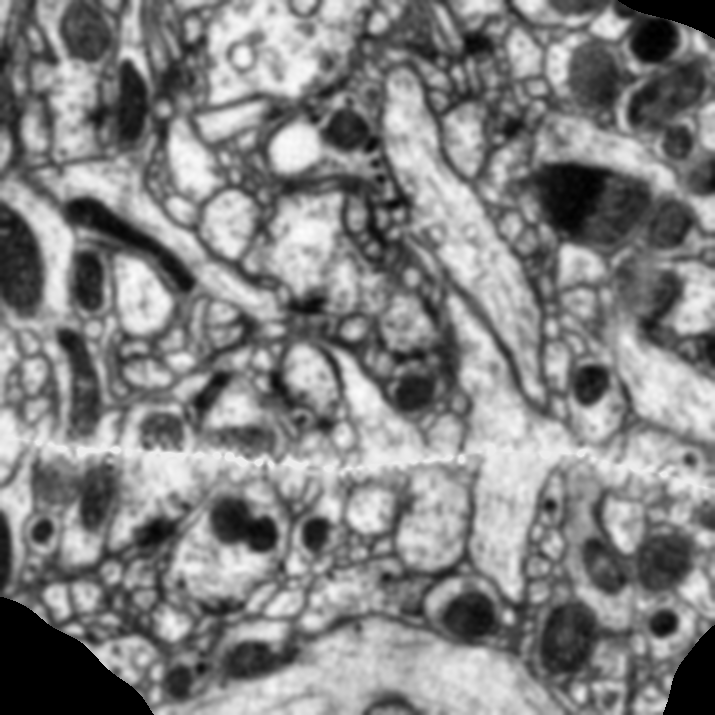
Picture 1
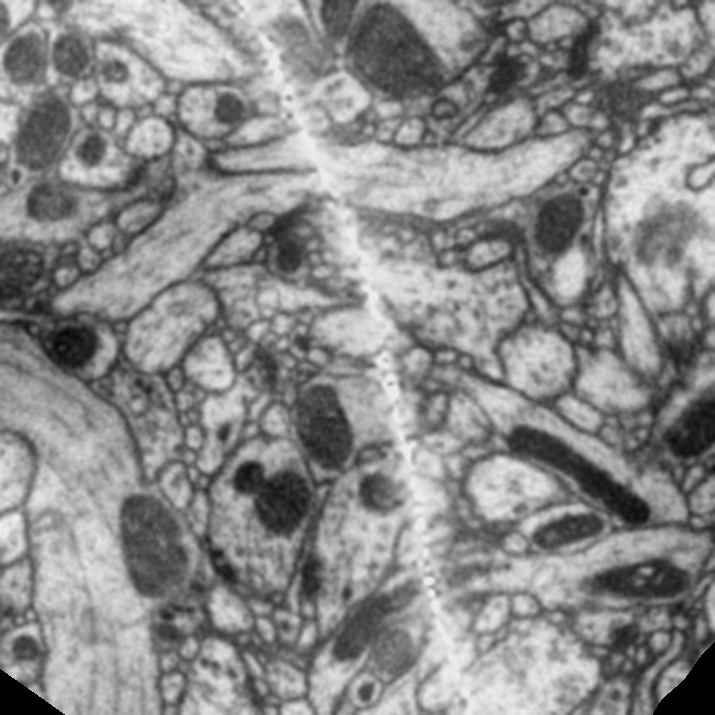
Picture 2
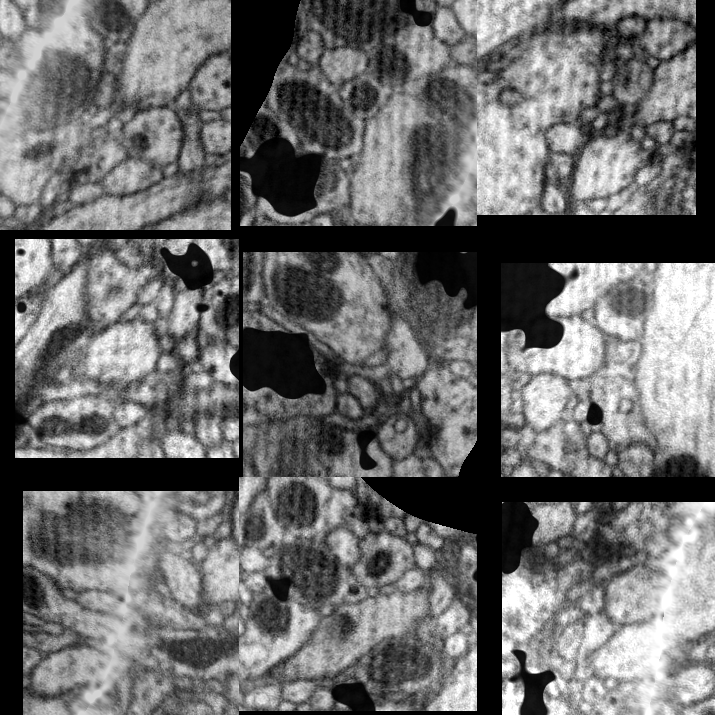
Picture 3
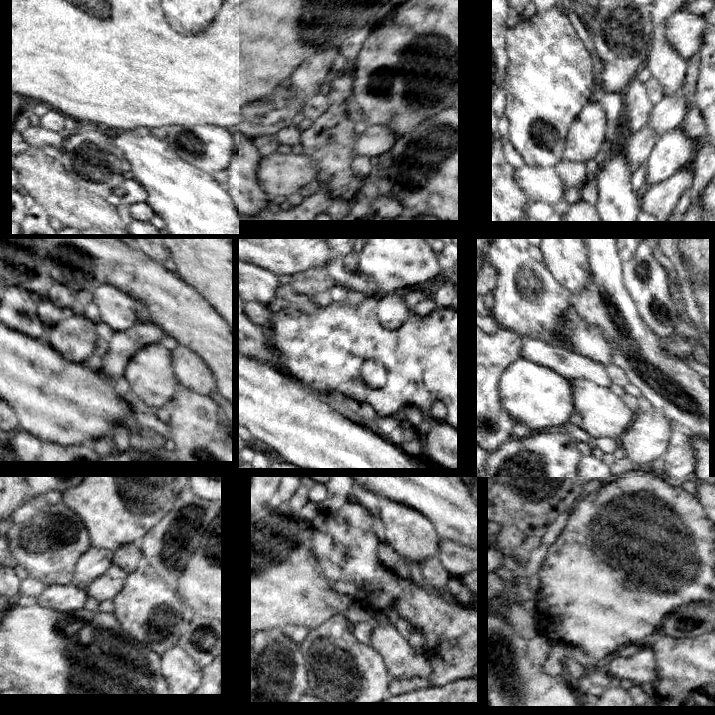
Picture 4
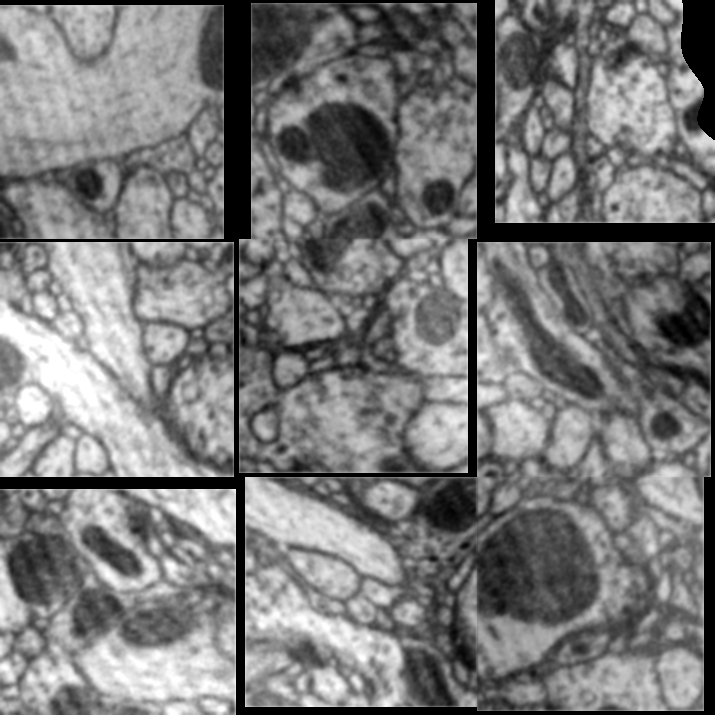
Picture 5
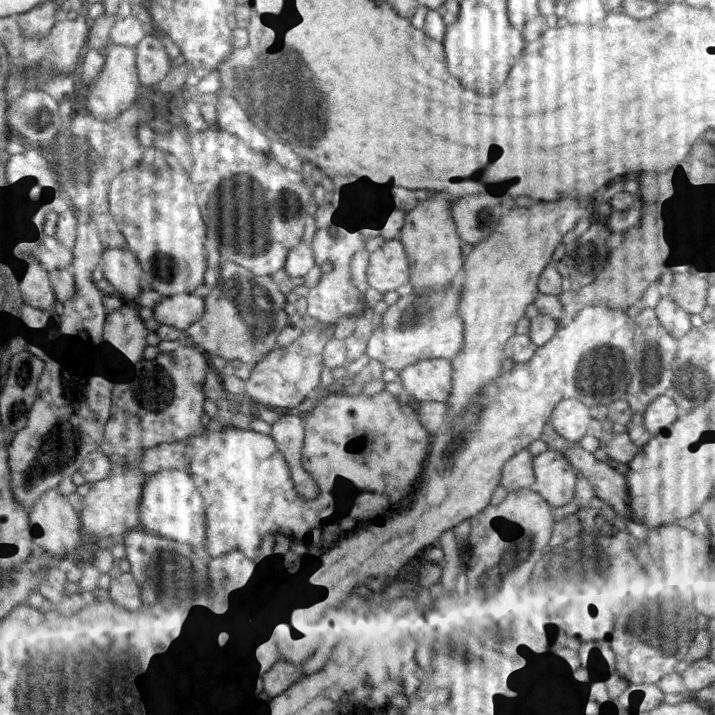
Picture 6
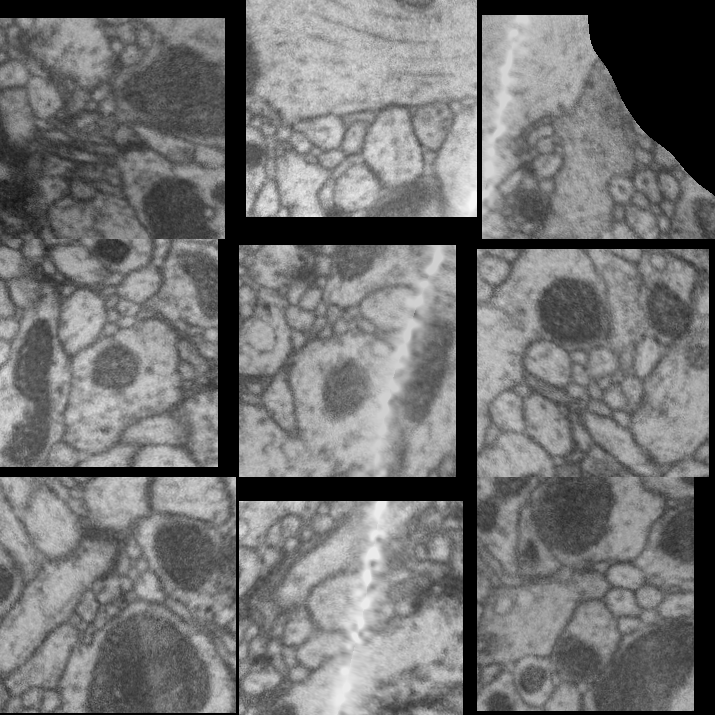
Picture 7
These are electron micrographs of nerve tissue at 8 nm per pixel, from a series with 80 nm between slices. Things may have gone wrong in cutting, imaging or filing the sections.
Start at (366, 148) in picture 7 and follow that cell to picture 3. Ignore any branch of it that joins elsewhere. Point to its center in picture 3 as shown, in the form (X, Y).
(571, 348)

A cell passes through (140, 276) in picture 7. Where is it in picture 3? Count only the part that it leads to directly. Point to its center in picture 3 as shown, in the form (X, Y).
(182, 315)

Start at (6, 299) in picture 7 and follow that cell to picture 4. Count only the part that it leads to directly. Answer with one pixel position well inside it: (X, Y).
(671, 152)

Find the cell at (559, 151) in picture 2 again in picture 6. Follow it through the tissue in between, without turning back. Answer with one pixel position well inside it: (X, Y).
(589, 358)

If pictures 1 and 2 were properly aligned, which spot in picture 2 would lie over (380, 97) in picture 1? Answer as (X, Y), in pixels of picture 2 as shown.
(578, 164)

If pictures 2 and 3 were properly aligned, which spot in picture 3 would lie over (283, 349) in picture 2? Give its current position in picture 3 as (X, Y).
(672, 153)

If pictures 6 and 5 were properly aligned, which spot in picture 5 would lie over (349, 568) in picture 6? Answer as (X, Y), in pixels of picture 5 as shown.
(263, 505)

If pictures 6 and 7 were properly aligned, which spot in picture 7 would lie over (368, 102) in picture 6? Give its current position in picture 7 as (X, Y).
(311, 37)

